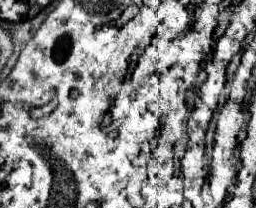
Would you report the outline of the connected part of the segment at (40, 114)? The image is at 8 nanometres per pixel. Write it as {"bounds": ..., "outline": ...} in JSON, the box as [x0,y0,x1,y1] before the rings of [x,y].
{"bounds":[31,101,57,121],"outline":[[[47,101],[47,105],[35,105],[35,109],[31,109],[31,117],[35,117],[35,121],[43,121],[43,117],[51,117],[51,113],[55,113],[57,101]]]}

